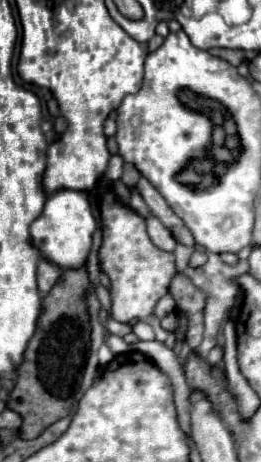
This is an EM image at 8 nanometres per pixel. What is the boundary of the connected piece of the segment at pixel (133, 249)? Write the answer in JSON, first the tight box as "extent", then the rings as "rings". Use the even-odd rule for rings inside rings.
{"extent":[99,191,175,323],"rings":[[[109,191],[101,205],[103,221],[103,245],[99,251],[105,273],[111,279],[111,311],[121,323],[131,319],[145,319],[153,313],[157,301],[167,293],[169,283],[175,275],[173,253],[155,247],[147,235],[147,225],[135,211],[125,209],[117,203],[113,191]]]}

